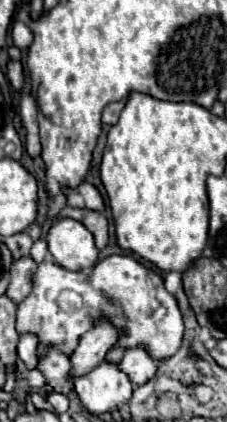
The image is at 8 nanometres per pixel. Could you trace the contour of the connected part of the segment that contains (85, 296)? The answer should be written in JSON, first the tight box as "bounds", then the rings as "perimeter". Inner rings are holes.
{"bounds":[18,255,184,359],"perimeter":[[[112,255],[96,263],[90,271],[68,271],[56,265],[52,259],[46,259],[38,265],[34,273],[34,289],[18,305],[18,333],[38,333],[38,357],[46,355],[50,347],[60,349],[66,355],[72,355],[78,347],[80,335],[94,327],[98,315],[110,315],[118,327],[122,327],[122,339],[118,345],[134,347],[134,343],[146,343],[146,349],[154,359],[172,357],[182,343],[184,323],[178,301],[164,287],[164,279],[128,255]],[[64,291],[74,291],[80,297],[78,311],[66,311],[60,305]]]}

